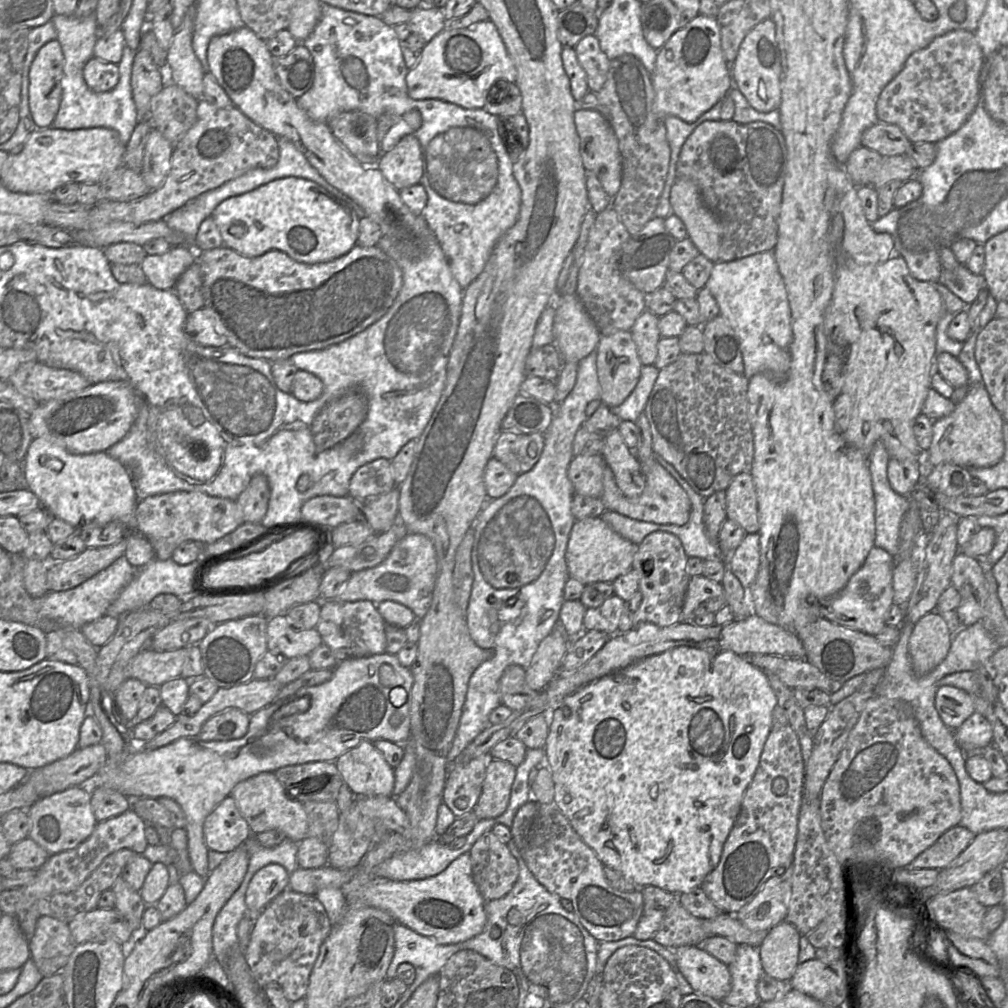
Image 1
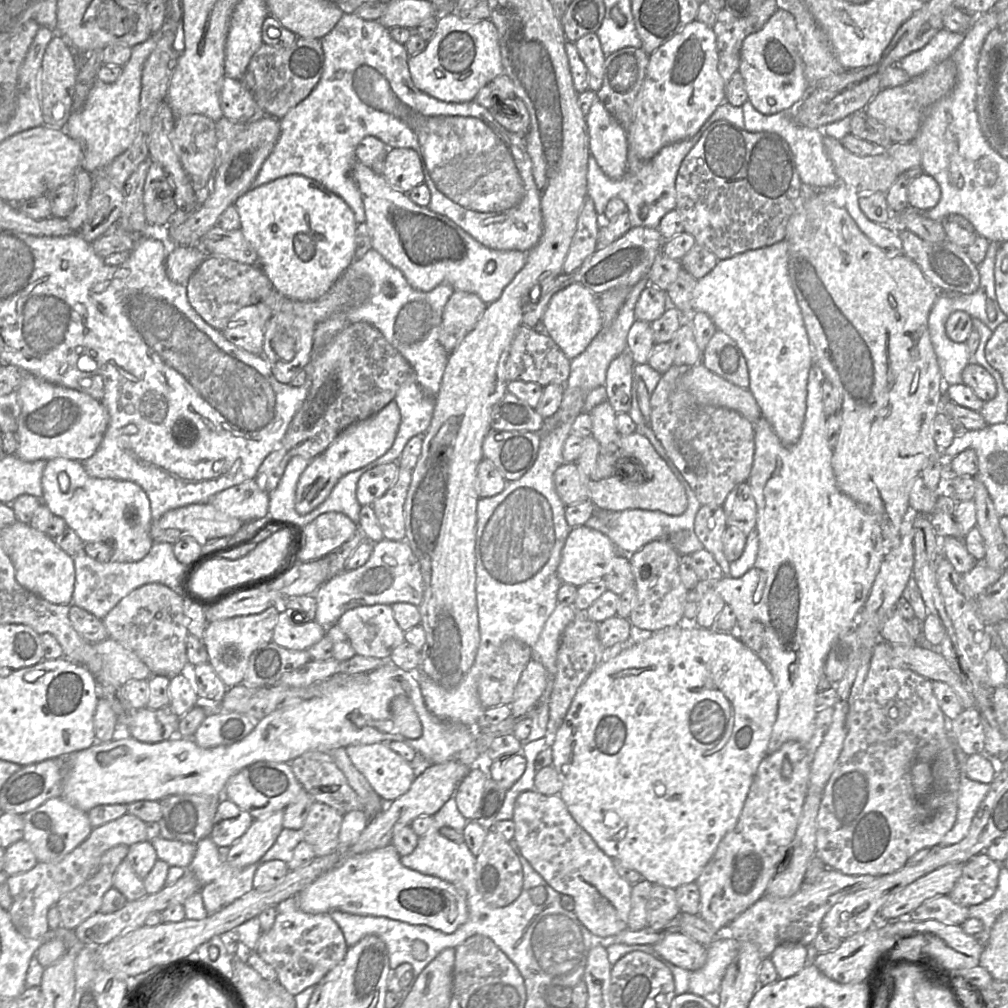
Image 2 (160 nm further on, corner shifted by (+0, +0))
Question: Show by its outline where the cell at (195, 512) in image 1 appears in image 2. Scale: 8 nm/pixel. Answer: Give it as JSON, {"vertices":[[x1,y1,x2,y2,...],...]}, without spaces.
{"vertices":[[249,479,217,493,208,503,230,517,249,522,268,516,269,500,269,493]]}

